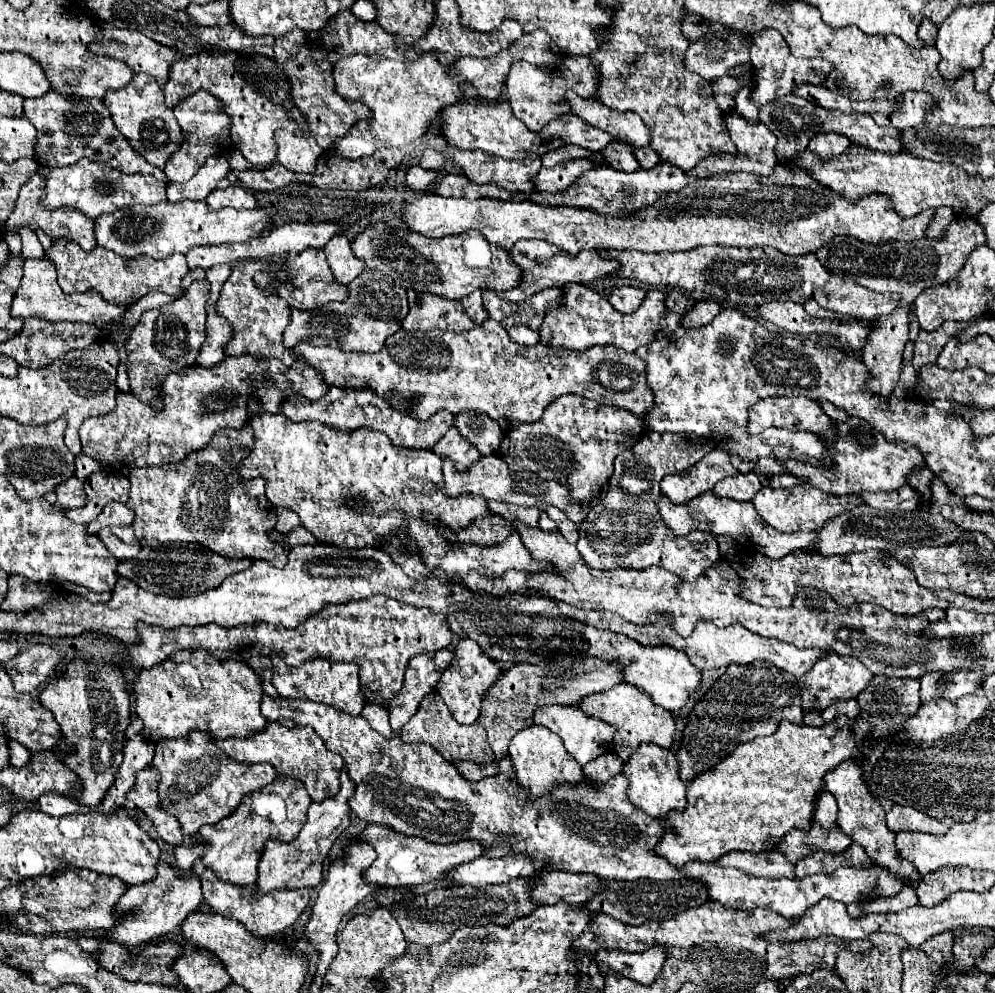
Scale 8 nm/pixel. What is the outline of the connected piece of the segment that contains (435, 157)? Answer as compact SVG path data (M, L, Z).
M427 150L421 156L421 166L427 168L427 170L441 170L443 162L445 162L445 158L439 152L435 152L435 150Z

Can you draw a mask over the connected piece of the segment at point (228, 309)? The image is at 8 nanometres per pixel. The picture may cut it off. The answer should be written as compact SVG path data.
M243 260L233 268L231 276L223 284L221 296L217 300L217 312L225 316L233 326L233 340L227 344L225 350L227 350L227 356L251 354L257 358L277 358L283 364L291 366L295 356L293 352L283 348L283 330L289 324L291 308L283 298L257 288L253 282L255 272L269 272L269 268L271 268L271 262L267 260Z

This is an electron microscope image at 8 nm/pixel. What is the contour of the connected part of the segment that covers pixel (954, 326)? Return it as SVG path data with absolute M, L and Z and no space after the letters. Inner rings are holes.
M971 320L969 322L943 322L933 334L927 334L921 330L915 340L915 352L913 352L915 370L919 370L923 364L935 362L945 346L945 342L967 326L971 326Z

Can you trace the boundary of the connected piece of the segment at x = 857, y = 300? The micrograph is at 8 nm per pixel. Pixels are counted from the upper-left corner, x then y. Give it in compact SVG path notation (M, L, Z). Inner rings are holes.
M831 276L825 286L815 290L813 298L821 308L829 308L843 316L859 316L863 320L887 316L899 304L899 294L879 294L839 276Z

